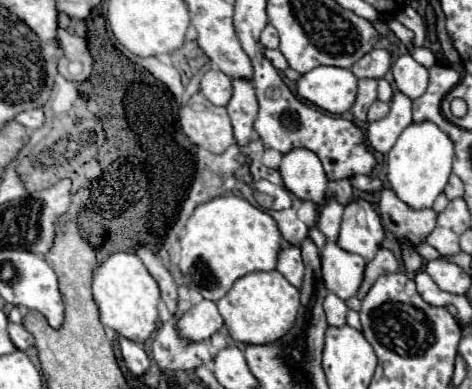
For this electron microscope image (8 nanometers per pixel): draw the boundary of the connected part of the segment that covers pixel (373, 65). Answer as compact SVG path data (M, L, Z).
M371 50L361 60L351 66L351 72L357 78L381 78L391 66L391 54L387 50Z

